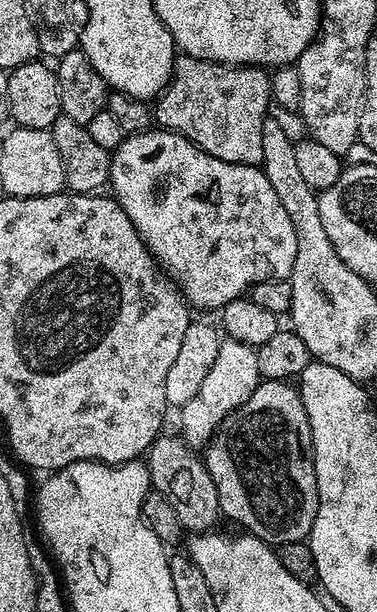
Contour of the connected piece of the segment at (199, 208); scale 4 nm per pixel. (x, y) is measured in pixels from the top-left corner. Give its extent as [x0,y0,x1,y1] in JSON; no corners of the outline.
[108,126,297,310]

